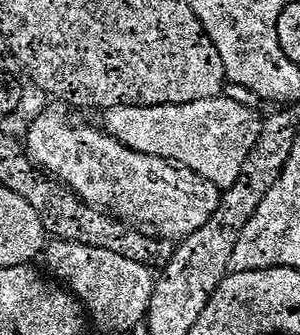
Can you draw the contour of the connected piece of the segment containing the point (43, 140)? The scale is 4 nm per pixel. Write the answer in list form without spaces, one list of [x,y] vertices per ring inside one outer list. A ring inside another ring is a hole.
[[[48,108],[32,124],[28,132],[26,147],[35,167],[43,170],[49,177],[72,189],[92,208],[101,208],[108,215],[124,220],[134,228],[139,228],[161,240],[179,242],[202,230],[220,205],[222,189],[214,186],[202,174],[194,174],[194,170],[182,168],[171,160],[160,160],[150,154],[138,154],[138,150],[130,150],[122,142],[108,135],[103,127],[91,128],[88,124],[72,124],[72,120],[63,112],[65,109]]]

